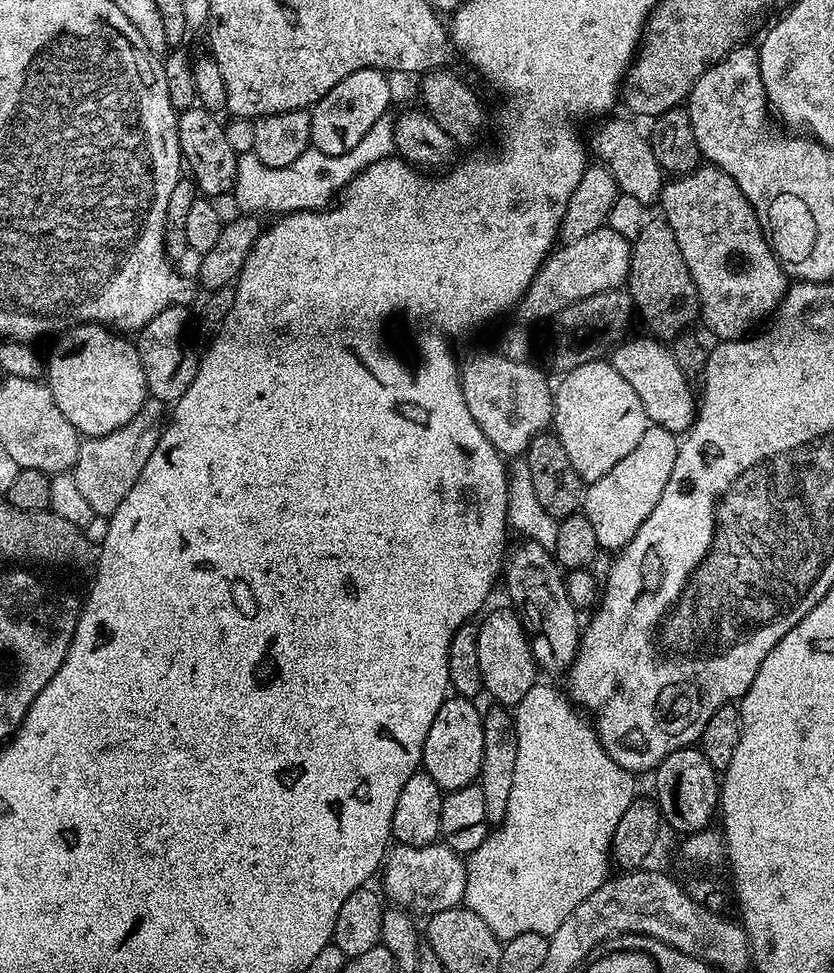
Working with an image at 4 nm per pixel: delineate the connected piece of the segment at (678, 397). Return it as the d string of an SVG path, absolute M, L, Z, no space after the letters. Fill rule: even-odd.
M644 336L627 340L615 345L616 353L610 356L610 363L616 367L618 374L622 374L622 378L626 378L626 382L630 382L655 427L677 434L687 433L698 411L697 397L692 397L692 388L688 385L689 377L680 369L678 362L674 362L671 351L665 345L663 348L658 341L647 340Z

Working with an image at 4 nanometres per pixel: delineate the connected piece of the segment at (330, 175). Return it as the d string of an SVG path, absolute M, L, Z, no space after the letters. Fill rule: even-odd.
M368 133L354 150L346 154L331 156L322 154L316 148L308 147L290 166L275 168L266 166L256 157L255 152L242 152L236 157L236 187L234 197L239 210L244 214L259 214L258 212L272 212L275 208L280 210L303 211L323 210L333 203L334 198L339 197L349 180L355 178L364 168L364 160L375 161L372 156L372 136Z

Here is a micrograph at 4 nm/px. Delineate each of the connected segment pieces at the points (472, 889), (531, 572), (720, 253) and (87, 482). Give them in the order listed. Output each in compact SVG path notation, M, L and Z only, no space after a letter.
M537 682L533 688L526 690L526 698L522 698L522 702L515 705L514 727L517 740L517 762L505 818L495 830L489 831L488 837L484 839L482 846L478 846L478 850L467 853L466 856L468 873L462 901L463 907L478 914L478 918L482 918L482 922L486 922L486 926L490 926L496 939L501 942L510 938L518 938L518 934L542 934L550 938L556 933L558 926L562 926L562 922L566 922L566 918L570 918L570 914L574 914L574 910L586 898L590 898L590 894L594 894L594 890L598 890L598 886L602 886L605 880L609 879L608 864L610 868L614 830L618 826L622 814L626 814L626 806L630 806L630 802L637 799L638 796L638 792L636 792L637 777L633 773L627 772L622 766L618 766L618 762L614 762L614 758L610 758L610 754L606 754L599 736L596 735L595 727L579 711L572 712L573 705L567 699L565 700L550 685Z
M539 546L527 547L518 549L512 560L513 568L508 572L508 592L514 599L521 600L519 611L525 629L534 637L531 645L537 665L543 671L545 668L548 672L567 673L582 639L582 620L576 617L578 609L572 604L565 577L553 553Z
M701 166L684 176L669 179L663 185L663 204L662 219L668 223L670 230L674 230L678 250L682 250L682 258L686 258L686 266L694 278L702 320L708 323L714 335L720 336L716 338L738 340L747 337L757 327L755 324L759 320L767 321L779 309L789 290L790 277L768 245L768 239L764 237L762 226L746 194L738 190L738 182L734 182L734 178L730 178L730 174L721 168Z
M149 398L138 410L138 414L126 426L118 426L110 434L101 436L89 436L83 441L78 450L75 468L71 469L70 475L78 482L78 490L85 496L86 502L90 502L90 510L98 516L111 516L118 506L122 506L122 498L130 494L130 486L138 482L142 470L146 470L146 462L150 462L152 451L158 446L160 434L166 427L166 405L164 401Z

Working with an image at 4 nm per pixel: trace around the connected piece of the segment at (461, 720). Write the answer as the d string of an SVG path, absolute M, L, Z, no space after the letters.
M449 695L442 702L438 714L434 714L434 722L430 722L430 734L426 734L422 768L445 793L473 783L480 775L484 717L481 709L472 704L475 703L467 696Z

